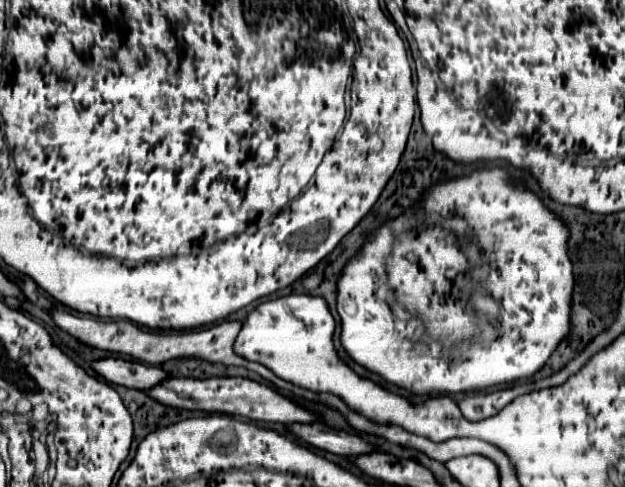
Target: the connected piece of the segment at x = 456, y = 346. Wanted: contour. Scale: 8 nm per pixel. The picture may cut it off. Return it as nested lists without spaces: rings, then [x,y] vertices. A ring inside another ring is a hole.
[[[493,168],[493,170],[475,170],[469,176],[457,178],[457,180],[449,180],[449,182],[441,182],[437,186],[433,186],[427,194],[427,198],[423,200],[423,204],[419,204],[419,210],[415,206],[411,210],[405,210],[405,214],[389,224],[385,224],[381,230],[377,230],[377,234],[367,242],[367,246],[345,266],[339,284],[337,284],[337,312],[341,316],[341,324],[343,324],[343,332],[341,332],[341,344],[345,348],[345,352],[361,366],[369,368],[371,372],[383,376],[385,380],[403,386],[409,392],[415,394],[431,394],[431,392],[439,392],[439,394],[453,394],[453,392],[469,392],[469,390],[483,390],[487,386],[495,386],[495,384],[507,384],[507,382],[515,382],[521,378],[529,378],[531,374],[535,374],[537,370],[543,368],[543,364],[547,362],[549,354],[557,348],[557,344],[567,336],[569,332],[569,314],[571,314],[571,292],[573,292],[573,266],[571,260],[567,256],[567,226],[551,212],[543,206],[543,202],[529,190],[525,190],[523,186],[511,186],[509,184],[509,174],[507,170],[501,168]],[[449,216],[459,216],[465,218],[469,230],[463,235],[463,250],[459,250],[459,236],[457,232],[451,232],[447,226]],[[459,288],[465,292],[463,298],[463,306],[459,304],[459,300],[453,296],[453,290]],[[387,298],[397,298],[397,302],[403,306],[403,310],[397,312],[397,316],[393,314],[391,306],[387,304]],[[473,300],[476,308],[480,309],[487,315],[489,322],[477,322],[475,318],[475,310],[472,310]],[[481,326],[493,326],[495,334],[491,344],[483,344],[479,340],[479,336],[471,338],[473,334],[479,334]]]

